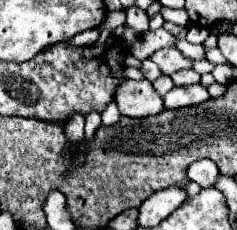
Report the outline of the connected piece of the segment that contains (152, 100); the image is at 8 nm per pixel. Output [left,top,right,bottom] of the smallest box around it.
[115,79,165,117]

